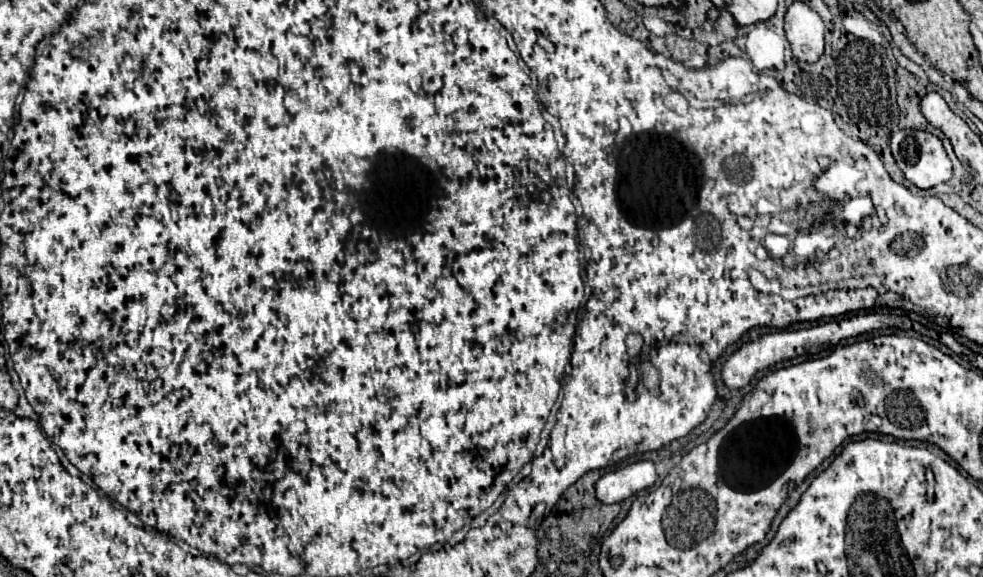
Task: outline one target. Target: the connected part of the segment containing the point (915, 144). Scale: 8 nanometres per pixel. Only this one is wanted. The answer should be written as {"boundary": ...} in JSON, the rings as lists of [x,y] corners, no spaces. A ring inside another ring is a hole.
{"boundary":[[[912,128],[896,130],[892,134],[890,146],[892,146],[892,156],[894,156],[896,164],[900,166],[904,176],[918,188],[928,190],[928,188],[940,186],[952,178],[952,162],[942,146],[942,140],[936,134],[926,132],[926,130],[912,130]]]}

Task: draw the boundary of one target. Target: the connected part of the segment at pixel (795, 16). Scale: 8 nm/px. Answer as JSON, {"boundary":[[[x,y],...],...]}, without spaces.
{"boundary":[[[804,2],[788,6],[784,18],[786,38],[798,60],[818,62],[824,52],[824,22]]]}

